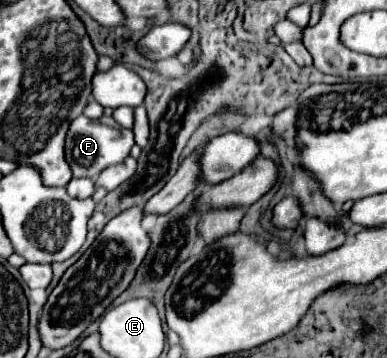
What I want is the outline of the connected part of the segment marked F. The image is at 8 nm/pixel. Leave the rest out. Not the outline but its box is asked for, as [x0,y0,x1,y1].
[66,116,134,178]

